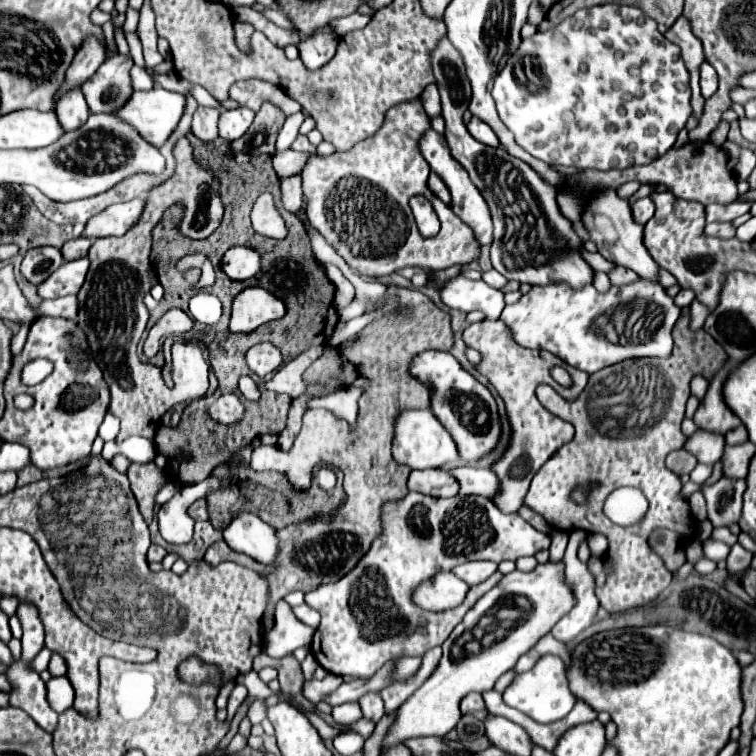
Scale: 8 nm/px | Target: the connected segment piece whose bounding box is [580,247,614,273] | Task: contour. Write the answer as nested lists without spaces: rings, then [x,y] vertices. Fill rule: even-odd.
[[[583,247],[580,248],[582,257],[594,268],[605,273],[608,273],[610,268],[614,267],[612,262],[609,262],[599,252],[590,253],[587,252]]]

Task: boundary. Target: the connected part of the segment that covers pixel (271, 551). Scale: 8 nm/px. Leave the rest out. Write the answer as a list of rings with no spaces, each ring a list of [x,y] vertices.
[[[239,512],[229,526],[223,528],[223,540],[235,550],[273,566],[277,556],[275,530],[253,512]]]

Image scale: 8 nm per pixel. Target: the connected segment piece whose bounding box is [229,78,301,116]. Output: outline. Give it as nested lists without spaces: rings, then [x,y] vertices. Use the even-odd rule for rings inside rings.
[[[259,78],[235,82],[229,90],[229,97],[251,110],[257,110],[257,106],[267,100],[281,108],[286,116],[301,111],[300,104],[288,97],[280,87]]]

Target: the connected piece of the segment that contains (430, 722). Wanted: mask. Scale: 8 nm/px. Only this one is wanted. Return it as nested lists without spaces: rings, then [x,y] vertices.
[[[545,562],[531,572],[513,570],[503,580],[479,598],[477,604],[455,626],[443,644],[443,658],[433,676],[397,710],[397,720],[391,726],[383,748],[397,746],[405,738],[415,736],[447,736],[459,722],[459,702],[469,692],[491,690],[501,674],[511,670],[517,658],[529,652],[539,638],[575,606],[575,594],[565,584],[565,564]]]

